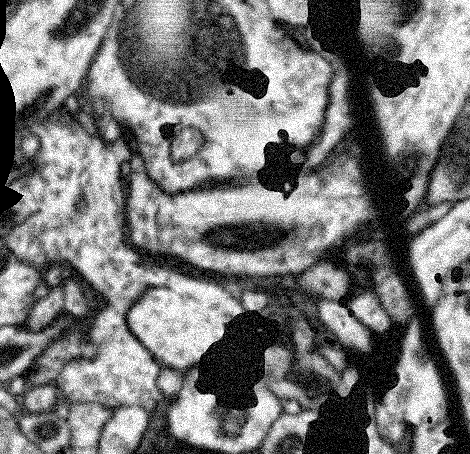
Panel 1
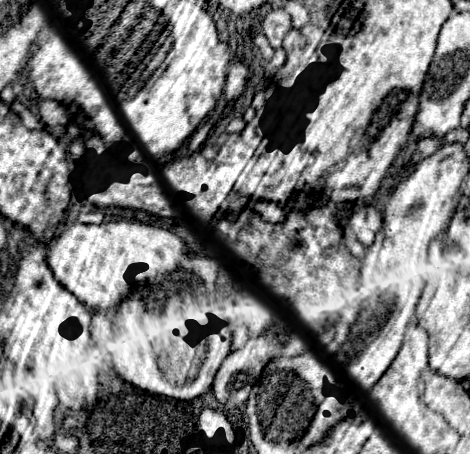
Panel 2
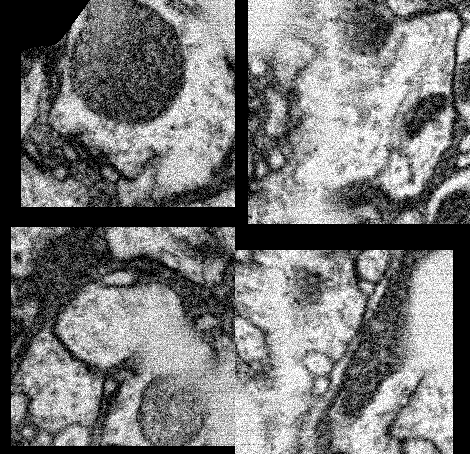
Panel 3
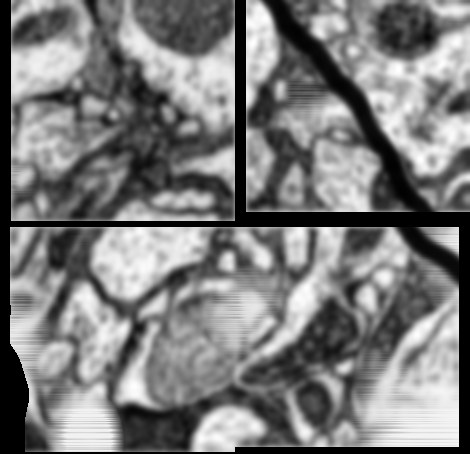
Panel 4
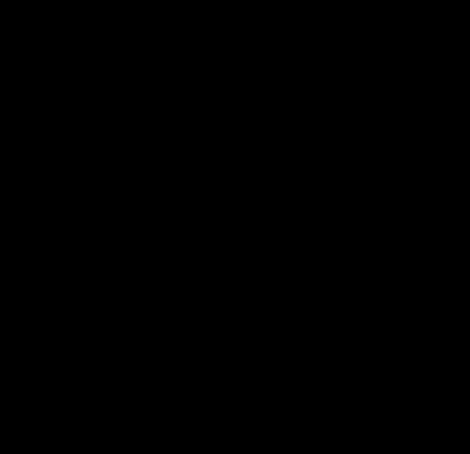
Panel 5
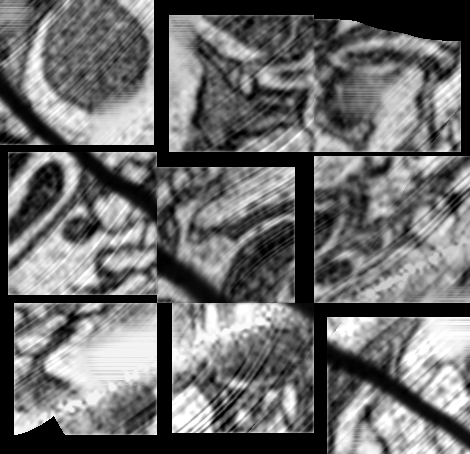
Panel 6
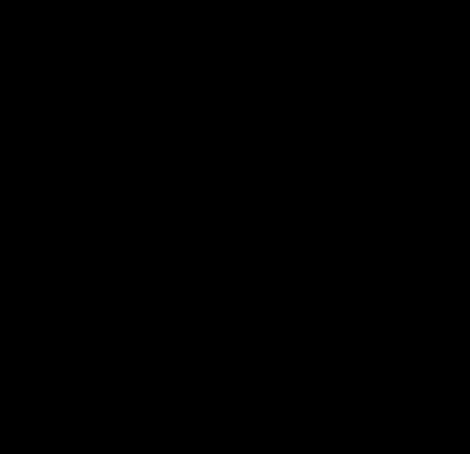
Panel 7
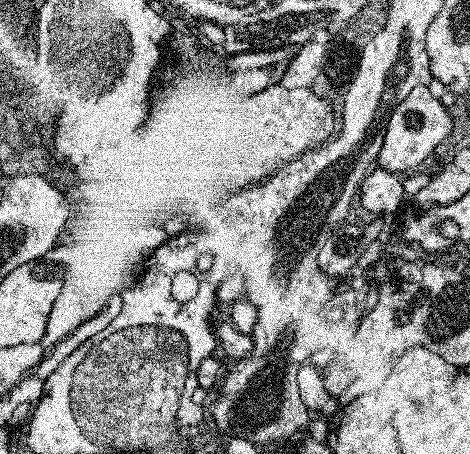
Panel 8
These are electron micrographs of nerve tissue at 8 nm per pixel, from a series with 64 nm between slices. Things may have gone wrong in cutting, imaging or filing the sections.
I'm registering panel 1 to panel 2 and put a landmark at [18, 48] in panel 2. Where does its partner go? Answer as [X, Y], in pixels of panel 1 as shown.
[77, 59]

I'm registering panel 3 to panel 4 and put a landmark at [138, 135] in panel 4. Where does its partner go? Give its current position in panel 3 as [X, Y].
[90, 197]

